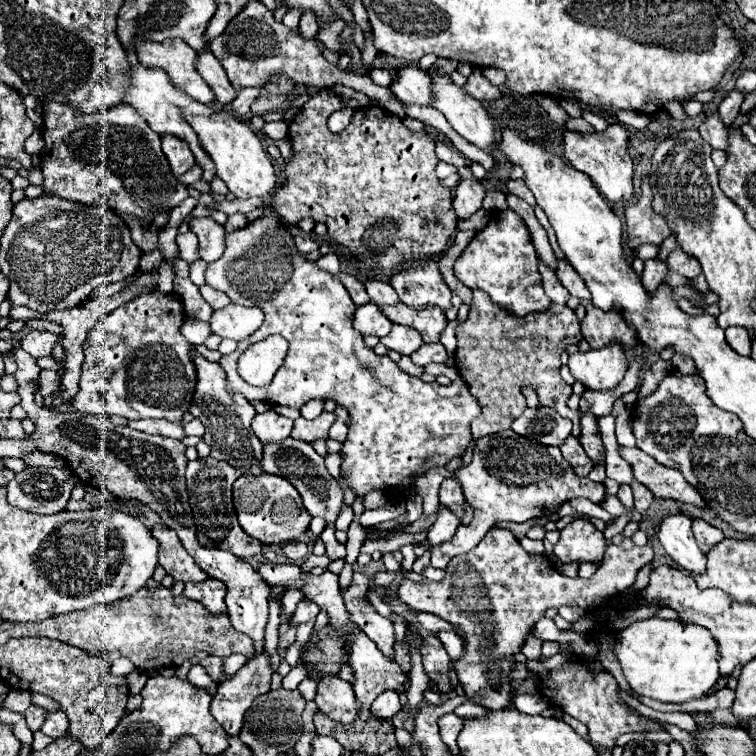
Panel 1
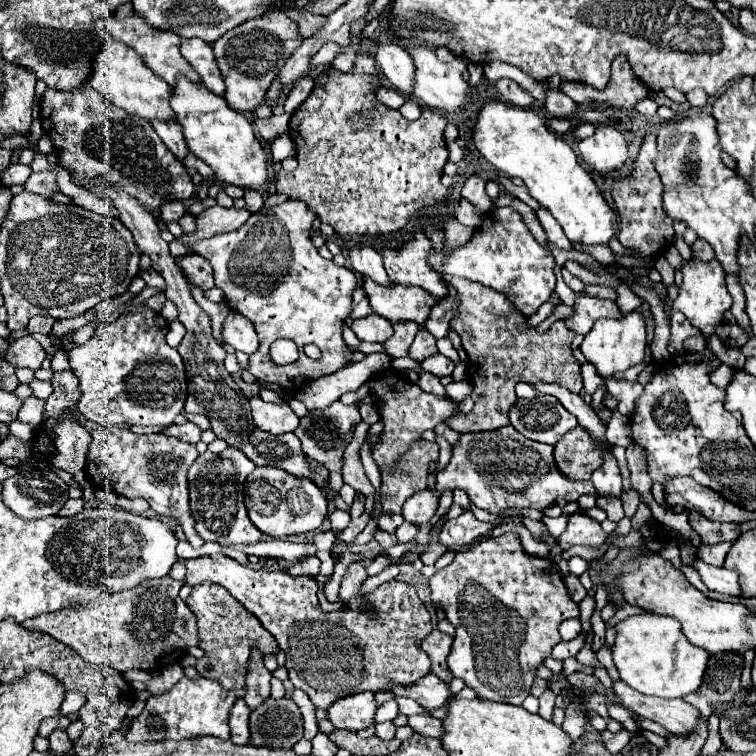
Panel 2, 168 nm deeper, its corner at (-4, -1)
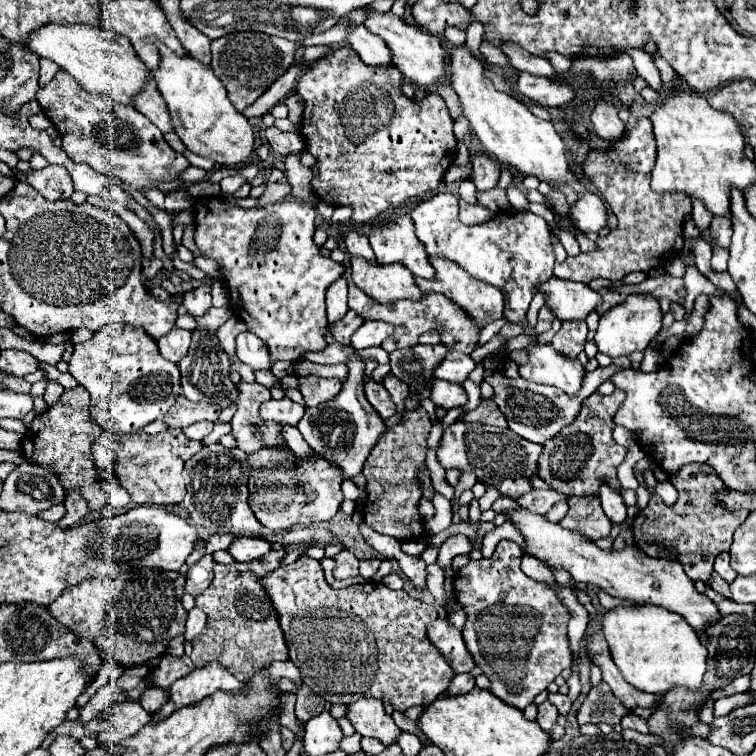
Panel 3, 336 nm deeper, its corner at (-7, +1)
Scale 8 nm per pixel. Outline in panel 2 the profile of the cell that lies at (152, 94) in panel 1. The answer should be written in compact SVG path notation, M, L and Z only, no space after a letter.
M108 39L100 53L92 59L92 73L86 79L86 85L96 89L104 99L108 99L112 105L134 113L138 117L144 117L146 121L152 119L172 119L176 117L170 107L170 85L166 81L160 81L142 61L142 57L136 55L136 51L122 41Z

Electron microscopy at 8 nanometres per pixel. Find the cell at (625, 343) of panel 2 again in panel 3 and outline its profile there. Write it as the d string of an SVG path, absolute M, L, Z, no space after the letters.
M629 295L627 301L609 309L605 315L601 315L599 327L595 333L595 345L601 353L609 357L621 357L621 355L631 355L633 351L645 351L649 341L661 329L661 319L663 315L657 299L649 295Z

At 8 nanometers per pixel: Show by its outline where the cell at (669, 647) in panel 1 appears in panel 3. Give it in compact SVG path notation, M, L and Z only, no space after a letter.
M655 605L615 607L603 619L603 633L611 657L629 685L647 693L667 693L673 687L695 691L705 673L707 649L689 623L667 609Z

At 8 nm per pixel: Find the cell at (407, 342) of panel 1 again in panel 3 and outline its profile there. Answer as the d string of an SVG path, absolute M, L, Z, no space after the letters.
M415 345L405 347L389 355L391 359L391 373L409 385L413 381L425 383L429 377L433 377L433 369L441 363L441 359L451 351L447 345Z

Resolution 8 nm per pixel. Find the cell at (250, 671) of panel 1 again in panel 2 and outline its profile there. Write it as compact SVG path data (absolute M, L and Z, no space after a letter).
M236 701L232 707L232 713L229 715L230 741L236 745L248 745L250 743L250 731L248 731L248 715L250 709L242 701Z

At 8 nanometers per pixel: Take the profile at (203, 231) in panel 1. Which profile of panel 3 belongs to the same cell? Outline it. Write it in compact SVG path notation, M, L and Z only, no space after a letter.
M215 277L203 279L203 285L199 285L193 291L187 291L183 297L183 307L189 315L203 315L211 307L211 285L215 283Z

